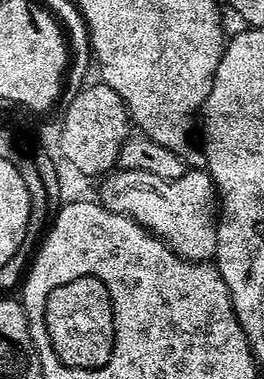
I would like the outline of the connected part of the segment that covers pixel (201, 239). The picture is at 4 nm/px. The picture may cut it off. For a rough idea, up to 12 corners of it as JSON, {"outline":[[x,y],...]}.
{"outline":[[207,171],[107,173],[98,200],[185,260],[215,257]]}

